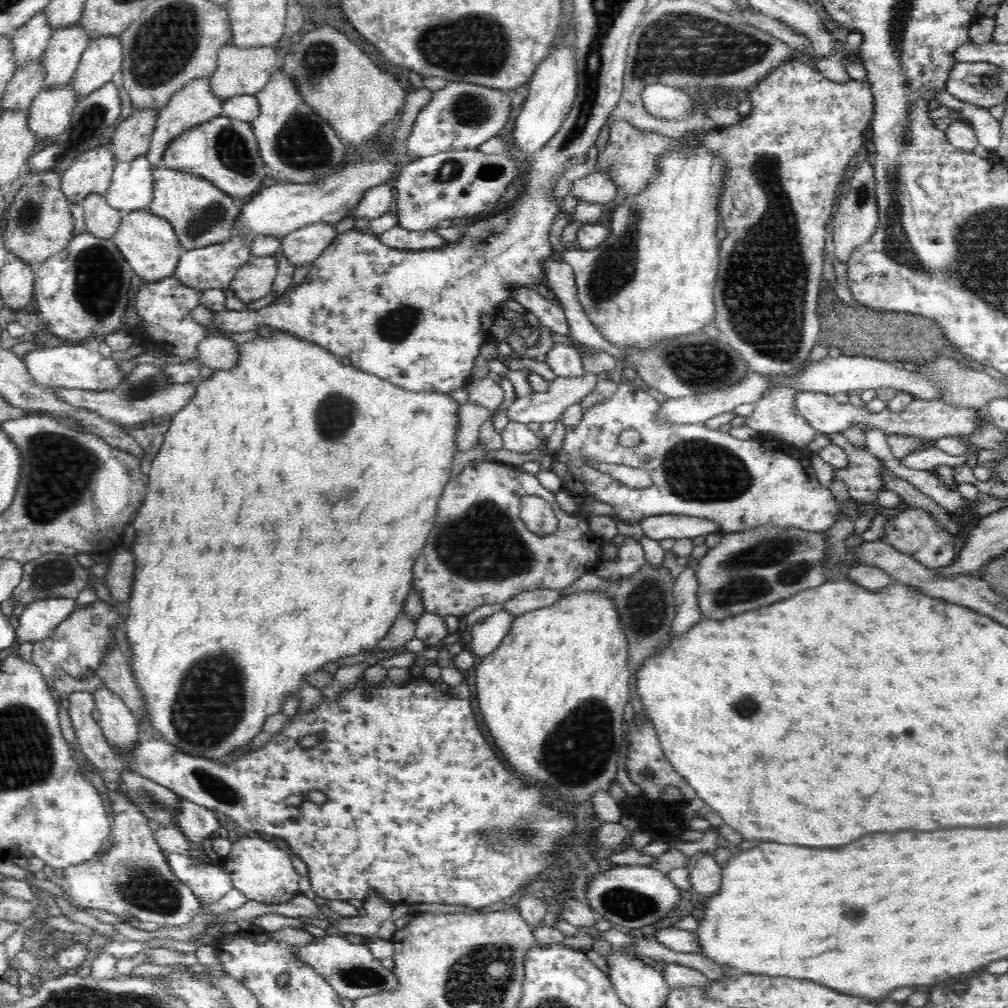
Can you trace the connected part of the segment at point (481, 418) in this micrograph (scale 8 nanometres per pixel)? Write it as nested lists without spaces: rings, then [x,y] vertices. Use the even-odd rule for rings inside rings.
[[[467,401],[459,405],[458,416],[460,423],[456,434],[458,450],[472,449],[479,441],[479,431],[484,423],[492,417],[492,410],[476,403]]]

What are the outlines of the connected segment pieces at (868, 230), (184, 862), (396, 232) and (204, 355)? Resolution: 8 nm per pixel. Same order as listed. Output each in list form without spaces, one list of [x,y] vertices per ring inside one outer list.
[[[862,161],[858,164],[849,184],[850,187],[844,192],[833,214],[834,256],[843,263],[851,257],[858,245],[864,243],[869,235],[873,234],[879,222],[875,174],[871,161]]]
[[[165,852],[166,861],[174,875],[191,887],[198,901],[222,899],[232,890],[232,881],[220,864],[207,865],[206,868],[193,868],[188,856]]]
[[[396,226],[378,235],[378,238],[386,246],[409,252],[450,248],[452,245],[451,242],[446,241],[432,229],[410,231]]]
[[[226,334],[209,335],[197,346],[197,360],[212,369],[228,369],[237,361],[236,343]]]

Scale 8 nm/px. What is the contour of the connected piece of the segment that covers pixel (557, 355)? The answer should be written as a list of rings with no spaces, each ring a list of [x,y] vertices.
[[[555,341],[544,361],[558,377],[570,378],[585,373],[582,367],[582,352],[566,343]]]

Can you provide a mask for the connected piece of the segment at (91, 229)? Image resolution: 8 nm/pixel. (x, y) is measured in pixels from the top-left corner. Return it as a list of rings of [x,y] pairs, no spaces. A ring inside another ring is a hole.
[[[91,194],[80,205],[84,211],[86,231],[93,237],[108,240],[118,231],[123,214],[108,206],[104,194]]]

